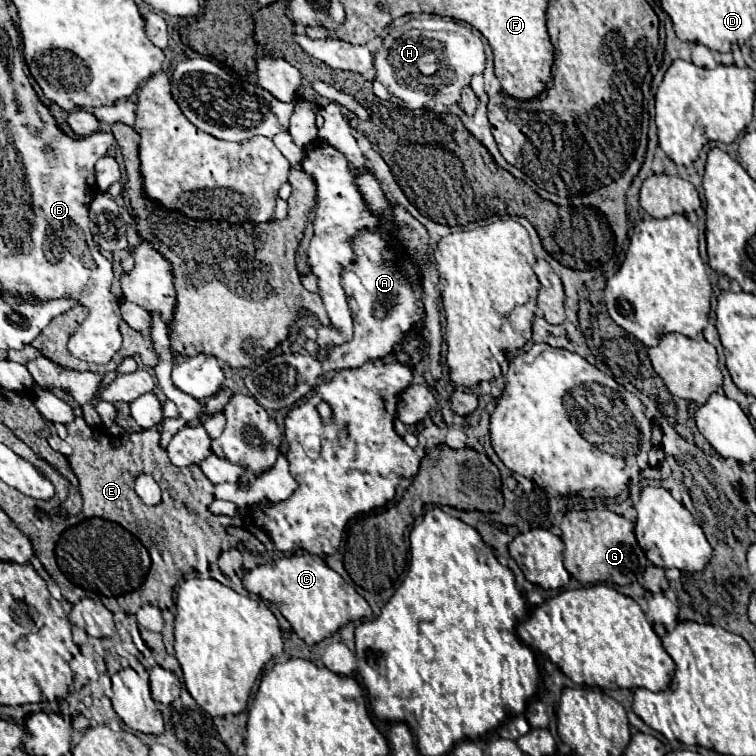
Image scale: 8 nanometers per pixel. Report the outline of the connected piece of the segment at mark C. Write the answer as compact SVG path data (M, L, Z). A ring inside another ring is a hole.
M308 552L282 556L274 564L256 566L254 570L244 574L242 584L248 592L268 602L274 602L280 608L282 616L290 622L292 630L306 644L322 642L348 622L372 618L370 604L354 590L354 586L348 584L330 566L326 566L321 556L311 555Z

